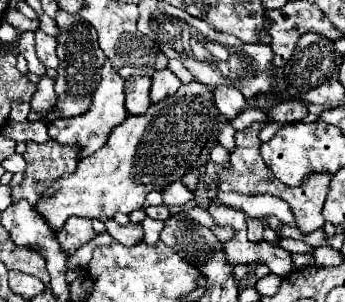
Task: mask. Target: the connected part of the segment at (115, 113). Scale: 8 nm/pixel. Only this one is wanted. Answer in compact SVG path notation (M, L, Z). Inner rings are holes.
M103 63L101 69L101 83L93 95L93 105L91 111L87 111L87 115L79 115L79 117L71 117L71 119L57 119L53 123L49 123L49 135L51 139L59 141L59 143L77 143L81 147L81 157L87 157L91 153L95 153L97 149L101 149L113 127L117 127L119 123L123 123L127 119L127 111L125 111L125 103L123 103L123 77L111 67L111 63Z

